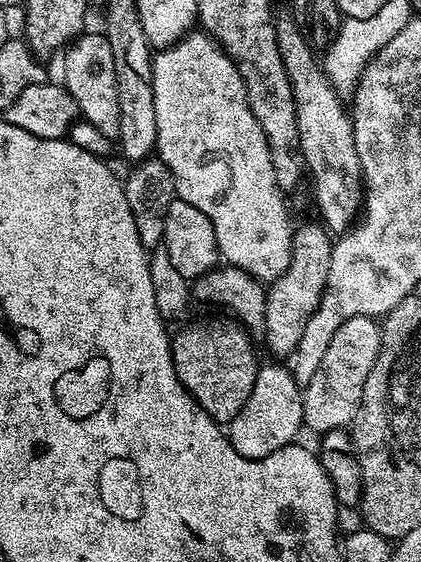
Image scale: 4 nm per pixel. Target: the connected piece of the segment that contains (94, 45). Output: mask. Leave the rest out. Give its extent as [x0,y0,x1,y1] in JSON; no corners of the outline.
[62,33,121,140]

